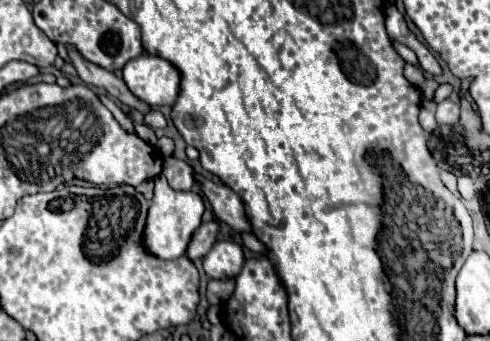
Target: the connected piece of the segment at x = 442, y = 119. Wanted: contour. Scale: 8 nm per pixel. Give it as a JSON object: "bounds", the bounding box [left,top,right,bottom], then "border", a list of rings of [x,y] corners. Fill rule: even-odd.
{"bounds":[436,99,460,127],"border":[[[444,99],[442,103],[438,103],[436,121],[438,121],[438,125],[454,127],[456,123],[460,123],[460,105],[450,99]]]}

